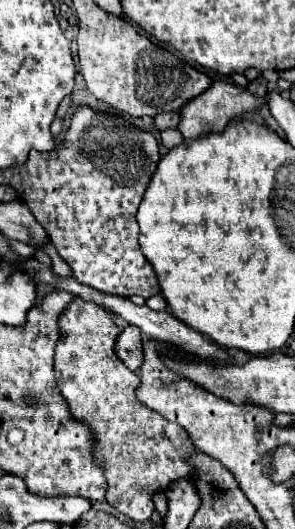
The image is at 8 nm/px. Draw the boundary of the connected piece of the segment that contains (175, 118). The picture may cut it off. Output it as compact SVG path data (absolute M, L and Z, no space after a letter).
M164 112L164 114L158 114L154 118L154 126L160 128L160 130L166 130L166 128L176 128L180 122L180 114L170 114L170 112Z

